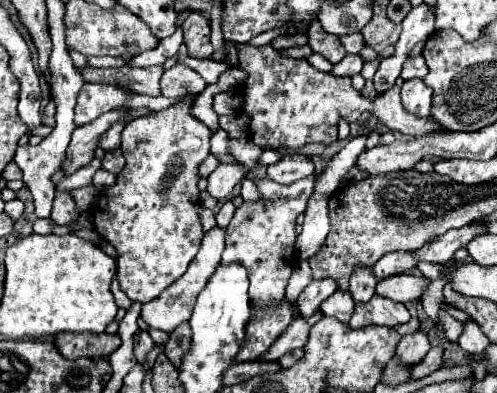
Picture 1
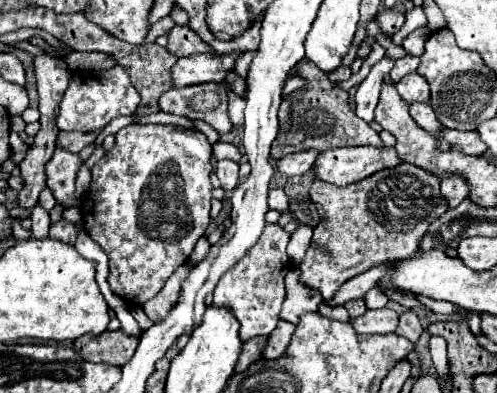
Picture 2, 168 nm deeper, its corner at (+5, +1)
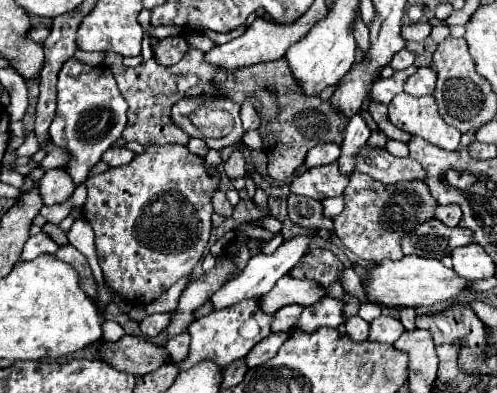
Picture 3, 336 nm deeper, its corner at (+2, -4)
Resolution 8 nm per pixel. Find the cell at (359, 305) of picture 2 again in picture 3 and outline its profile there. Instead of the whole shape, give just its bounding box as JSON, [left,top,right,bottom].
[346,315,368,343]

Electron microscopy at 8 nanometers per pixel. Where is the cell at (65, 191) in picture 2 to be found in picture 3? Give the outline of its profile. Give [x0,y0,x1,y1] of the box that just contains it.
[38,169,74,205]

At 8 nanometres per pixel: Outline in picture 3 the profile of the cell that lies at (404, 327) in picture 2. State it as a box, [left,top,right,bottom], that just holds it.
[400,307,416,331]

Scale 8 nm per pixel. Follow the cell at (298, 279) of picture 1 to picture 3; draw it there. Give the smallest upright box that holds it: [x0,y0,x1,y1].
[244,335,288,367]

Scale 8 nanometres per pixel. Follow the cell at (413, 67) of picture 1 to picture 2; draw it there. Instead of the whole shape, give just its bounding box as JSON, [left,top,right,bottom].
[391,56,419,82]

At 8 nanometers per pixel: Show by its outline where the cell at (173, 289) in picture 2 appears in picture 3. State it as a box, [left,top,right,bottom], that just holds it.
[140,313,168,337]

